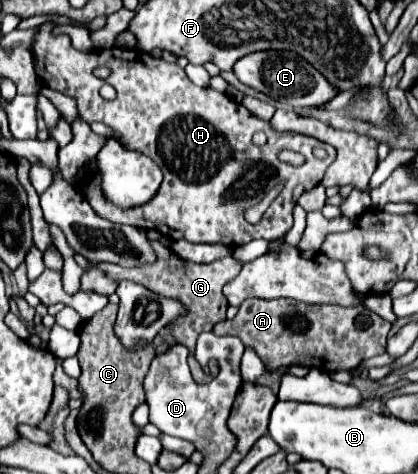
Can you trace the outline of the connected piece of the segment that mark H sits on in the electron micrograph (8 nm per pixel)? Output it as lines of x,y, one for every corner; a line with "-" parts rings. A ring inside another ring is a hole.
46,22
46,24
38,26
38,32
34,36
32,54
34,54
38,78
40,78
40,66
42,66
42,72
44,72
42,82
52,90
58,90
66,96
76,98
78,112
80,112
82,120
86,120
88,124
90,122
106,124
108,128
114,130
114,138
126,150
136,150
140,154
150,156
164,172
164,180
162,180
160,190
156,192
156,198
152,198
152,202
146,202
144,206
136,206
136,208
128,208
128,210
120,210
120,206
112,206
112,202
110,204
106,202
104,190
100,190
100,174
86,178
82,184
82,190
96,214
100,214
102,218
106,218
110,222
130,224
130,226
138,226
142,230
158,230
168,240
184,238
188,242
226,244
230,248
248,244
258,238
276,240
276,238
284,236
288,232
288,228
292,228
292,208
294,208
298,196
302,192
314,188
316,184
320,184
326,168
336,158
336,150
330,144
324,144
306,134
288,134
288,132
278,134
276,130
272,130
270,122
256,118
246,106
234,102
228,94
218,92
210,86
200,88
200,86
192,84
188,80
186,72
178,64
170,64
162,58
154,58
152,54
142,52
138,48
122,50
122,48
114,46
108,50
94,48
90,52
80,52
80,50
72,48
70,38
66,34
52,34
54,28
56,26
52,22
-
98,66
110,68
110,76
106,80
100,80
92,74
94,68
98,68
-
104,84
114,86
114,90
116,90
114,100
104,100
100,96
100,88
-
258,130
266,132
266,136
268,136
268,142
264,146
254,146
254,142
252,142
252,136
-
314,146
322,146
328,152
328,156
324,160
314,158
314,154
312,154
-
282,150
302,152
306,156
306,162
302,166
290,166
290,164
278,160
278,154
-
280,182
284,182
284,188
276,196
276,200
270,204
270,208
264,212
262,220
258,224
248,224
244,220
244,210
258,204

